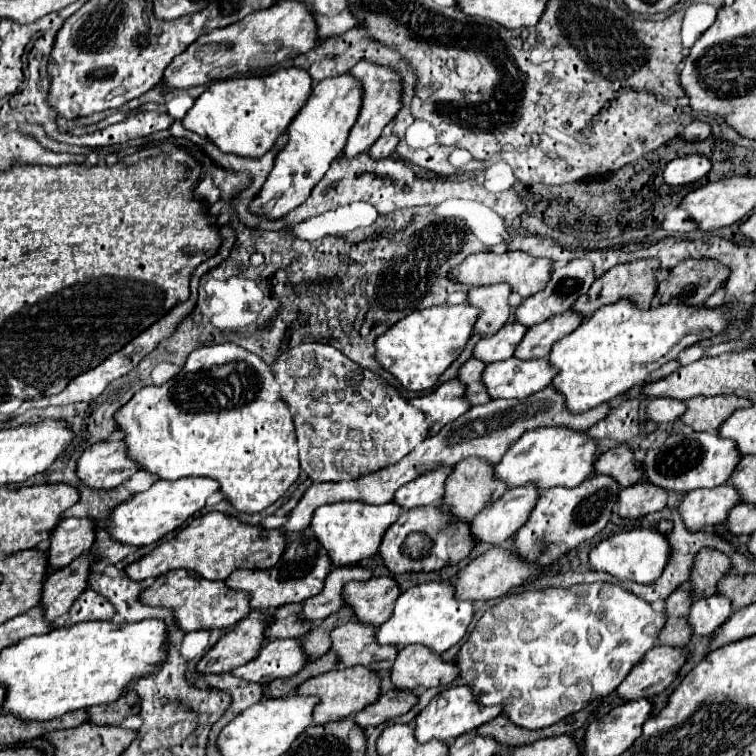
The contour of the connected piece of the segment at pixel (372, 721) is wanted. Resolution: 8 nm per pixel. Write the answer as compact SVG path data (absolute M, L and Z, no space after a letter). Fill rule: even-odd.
M387 691L383 695L379 695L379 699L371 705L367 705L363 711L359 711L357 715L353 715L355 725L359 725L361 729L369 729L369 727L377 727L381 723L387 723L403 713L407 713L413 705L415 705L417 697L411 691Z

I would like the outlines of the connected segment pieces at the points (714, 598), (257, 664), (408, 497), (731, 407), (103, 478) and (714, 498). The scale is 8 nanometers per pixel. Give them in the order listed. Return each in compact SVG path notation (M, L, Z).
M711 595L707 599L699 599L691 603L691 613L689 613L689 627L693 635L711 635L721 623L731 615L731 603L727 597L721 595Z
M275 639L267 641L255 659L231 673L245 681L267 685L271 679L295 675L305 663L307 657L301 651L301 639Z
M439 467L437 471L429 471L415 479L413 483L407 483L405 487L397 489L395 503L401 509L415 509L415 507L427 507L427 505L439 505L443 495L443 483L449 477L451 469Z
M719 395L719 397L693 397L685 401L685 413L679 417L693 431L717 433L721 421L725 421L733 411L751 407L753 403L743 397Z
M101 441L87 447L77 459L77 477L91 489L113 489L137 473L137 467L125 459L121 441Z
M725 483L713 489L697 489L685 493L677 509L687 531L701 531L713 529L715 525L723 523L729 509L737 503L737 491L729 483Z

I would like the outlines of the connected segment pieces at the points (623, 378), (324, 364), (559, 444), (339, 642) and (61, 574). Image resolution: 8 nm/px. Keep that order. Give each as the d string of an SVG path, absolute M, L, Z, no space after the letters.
M627 299L597 309L591 317L561 341L549 353L549 365L559 373L551 385L565 395L565 407L571 413L585 413L597 405L623 395L633 385L645 383L647 375L667 361L675 359L685 347L721 333L729 311L723 307L687 307L679 301L653 309L635 309Z
M301 343L283 351L273 361L271 369L277 383L281 385L281 399L287 403L293 415L301 471L305 471L317 483L359 479L377 469L389 467L403 459L417 443L421 443L421 439L429 435L429 419L409 405L409 401L405 401L393 385L389 385L379 375L357 367L357 363L349 361L339 349L331 345Z
M533 429L525 431L495 465L495 479L501 479L507 489L523 487L533 483L539 491L549 487L577 487L593 473L593 461L597 459L595 441L587 439L585 433L557 429Z
M349 621L331 631L331 651L337 655L337 667L367 667L371 671L389 671L397 655L395 647L377 647L373 643L375 627Z
M83 553L71 565L53 571L43 581L39 607L45 609L47 623L53 623L61 615L65 615L69 607L73 605L73 599L77 599L77 595L87 587L87 575L89 575L91 561L93 561L93 555Z

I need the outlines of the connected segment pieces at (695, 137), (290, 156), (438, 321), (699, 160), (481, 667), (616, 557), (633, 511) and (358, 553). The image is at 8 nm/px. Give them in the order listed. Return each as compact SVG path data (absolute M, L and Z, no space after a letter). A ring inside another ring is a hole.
M693 121L693 123L685 125L683 131L679 133L679 137L681 137L681 139L687 139L687 141L703 141L703 139L707 139L709 135L711 135L711 129L709 129L709 125L703 123L703 121Z
M349 73L333 77L333 79L323 79L321 83L317 83L313 87L313 93L307 99L307 103L301 107L297 117L291 121L291 125L287 129L289 139L287 139L285 147L279 149L279 153L275 157L275 163L273 163L273 169L271 169L269 177L265 179L261 191L249 203L249 211L253 215L257 215L257 217L279 219L279 217L285 217L295 207L299 207L311 195L311 189L317 185L317 181L327 173L333 159L341 153L341 149L343 149L343 145L347 141L349 129L353 127L353 123L357 119L359 109L361 109L361 85Z
M439 305L413 311L375 339L375 359L401 387L409 391L431 389L439 375L463 351L467 339L471 337L475 319L477 309L471 305Z
M687 155L667 163L663 179L667 185L689 185L705 177L711 169L711 161L701 155Z
M599 581L513 593L487 609L461 645L455 657L459 683L471 687L481 705L501 705L511 723L543 729L585 709L593 699L613 693L629 669L657 643L661 625L665 625L665 613L653 611L649 603L615 583Z
M629 529L623 533L617 533L605 541L601 541L597 547L589 553L589 563L593 571L603 571L619 581L635 581L635 583L653 583L669 557L669 543L667 537L659 531L651 529Z
M635 483L621 489L617 501L617 515L623 519L641 519L647 513L661 511L667 505L667 491L653 487L651 483Z
M341 501L335 505L319 507L311 519L311 531L315 539L327 549L333 565L357 565L359 561L377 553L383 531L397 521L399 511L401 509L395 503L365 505L365 503Z

